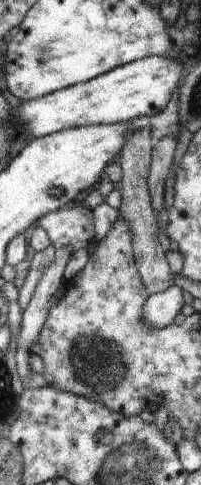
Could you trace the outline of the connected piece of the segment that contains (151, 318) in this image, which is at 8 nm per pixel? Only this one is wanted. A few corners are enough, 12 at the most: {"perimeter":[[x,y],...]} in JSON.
{"perimeter":[[174,285],[150,294],[148,324],[173,325],[184,306],[183,293]]}

